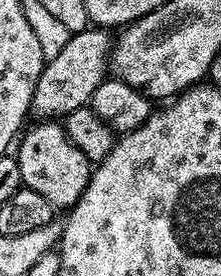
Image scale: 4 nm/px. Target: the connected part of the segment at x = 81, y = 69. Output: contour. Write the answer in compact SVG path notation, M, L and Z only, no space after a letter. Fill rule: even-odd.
M91 26L73 33L64 50L42 65L42 73L30 103L33 115L38 115L38 118L64 118L72 110L87 107L96 86L107 79L111 47L112 36L107 29Z

